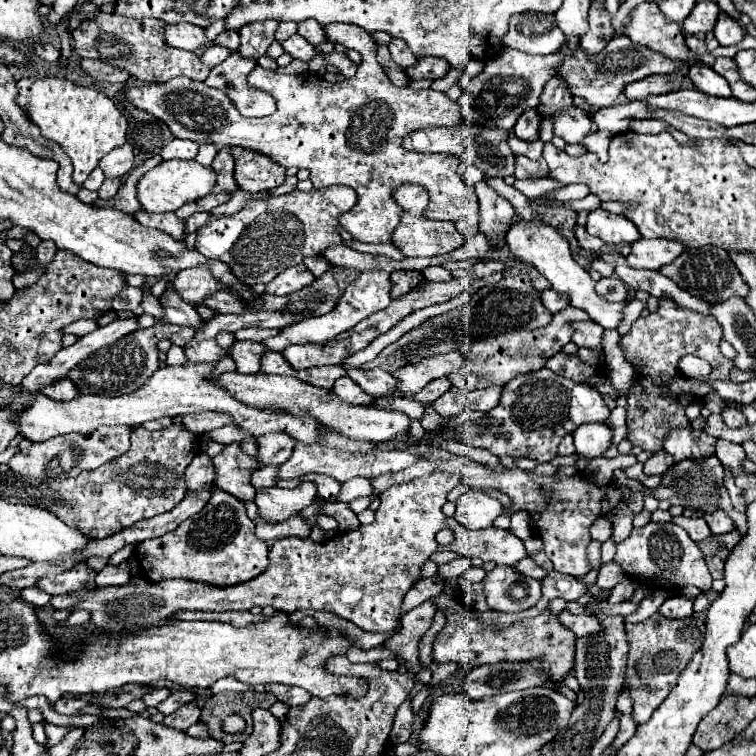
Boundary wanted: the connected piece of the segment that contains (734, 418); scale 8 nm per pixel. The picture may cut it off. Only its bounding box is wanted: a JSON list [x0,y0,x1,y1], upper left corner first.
[722,408,746,428]

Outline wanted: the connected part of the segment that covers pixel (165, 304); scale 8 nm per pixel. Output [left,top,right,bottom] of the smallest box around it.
[160,290,204,332]

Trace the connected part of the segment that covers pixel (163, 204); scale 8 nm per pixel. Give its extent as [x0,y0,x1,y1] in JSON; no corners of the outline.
[136,160,216,212]

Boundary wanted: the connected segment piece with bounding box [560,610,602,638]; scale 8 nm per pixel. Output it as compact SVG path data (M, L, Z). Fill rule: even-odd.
M564 610L560 614L560 622L566 628L570 628L576 634L576 638L582 638L582 636L588 636L594 632L602 632L602 626L598 624L598 618L594 618L594 616L574 616L568 610Z

